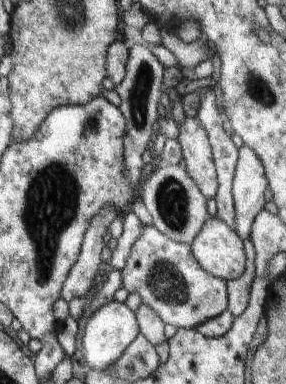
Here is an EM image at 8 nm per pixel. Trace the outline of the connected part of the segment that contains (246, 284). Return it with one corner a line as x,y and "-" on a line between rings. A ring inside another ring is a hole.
250,238
244,242
246,268
240,278
228,282
228,312
235,318
246,312
254,277
256,276
256,253

